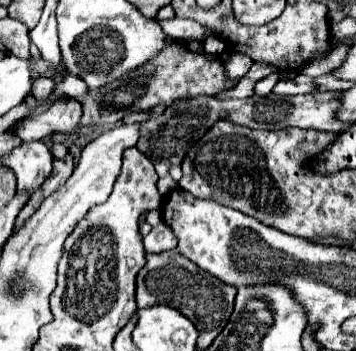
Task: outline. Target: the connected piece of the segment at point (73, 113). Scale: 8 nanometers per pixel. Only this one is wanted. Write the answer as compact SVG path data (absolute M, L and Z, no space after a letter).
M59 98L47 112L21 120L17 136L25 142L33 142L33 140L43 140L53 132L77 130L79 124L81 124L81 106L77 104L77 100Z

